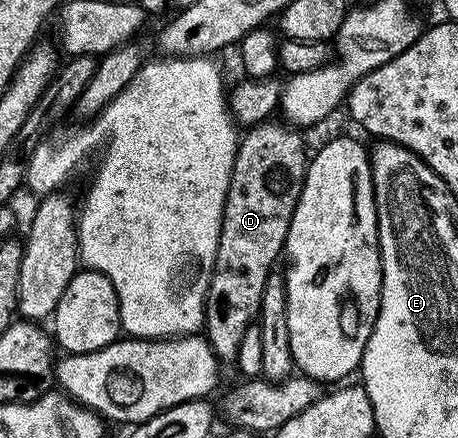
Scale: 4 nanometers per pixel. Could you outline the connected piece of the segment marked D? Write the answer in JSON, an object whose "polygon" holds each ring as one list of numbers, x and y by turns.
{"polygon":[[268,119,262,124,252,125,243,133,244,137,242,134,235,150,217,255,211,262,211,279,206,284,204,296,205,336,220,362,225,365,236,362,243,335,258,316,266,281,273,272,277,257,280,258,284,252,293,211,303,190,303,180,307,178,309,149,307,153,303,146,304,134,287,123,280,124,275,119]]}

